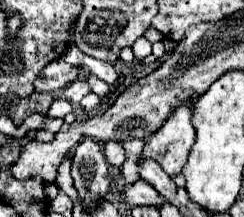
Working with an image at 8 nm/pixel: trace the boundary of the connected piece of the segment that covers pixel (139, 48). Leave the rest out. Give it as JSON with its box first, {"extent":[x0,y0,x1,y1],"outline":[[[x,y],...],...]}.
{"extent":[132,37,152,59],"outline":[[[140,37],[140,39],[132,45],[132,51],[134,51],[136,59],[144,59],[144,57],[148,57],[148,55],[152,53],[152,44],[148,43],[148,39]]]}

